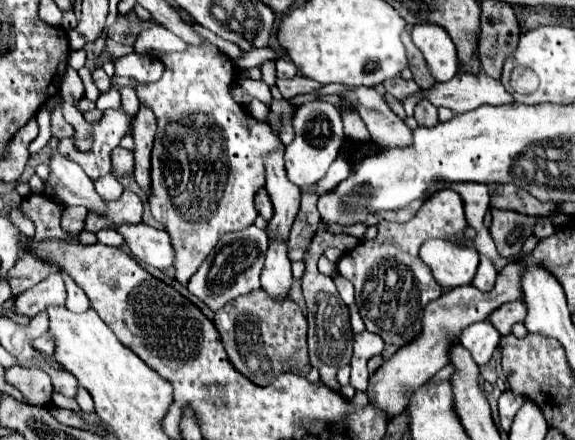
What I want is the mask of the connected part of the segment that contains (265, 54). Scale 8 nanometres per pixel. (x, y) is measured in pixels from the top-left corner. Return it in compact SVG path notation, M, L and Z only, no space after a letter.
M263 47L263 49L255 49L255 51L247 51L245 57L237 63L239 69L253 69L253 67L259 67L263 61L267 59L275 59L275 53L271 53L269 47Z

